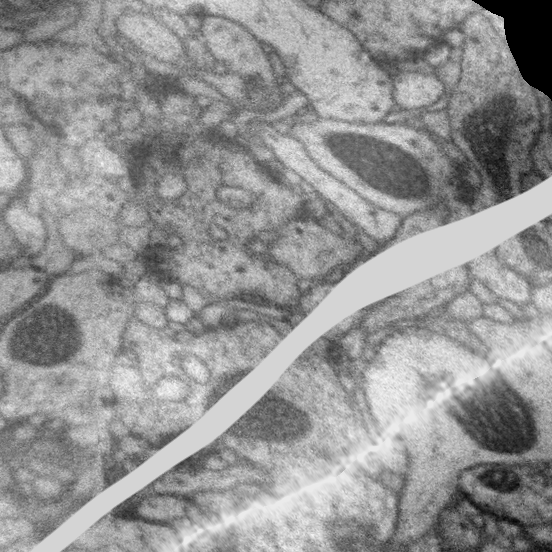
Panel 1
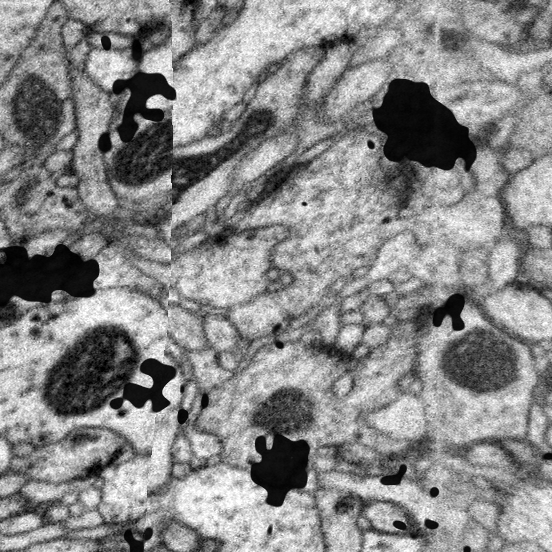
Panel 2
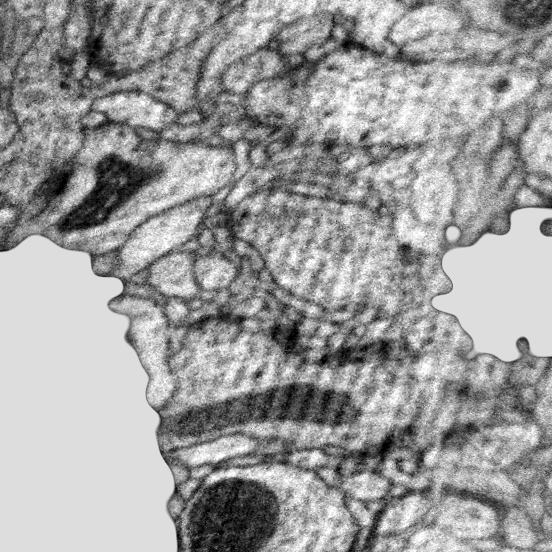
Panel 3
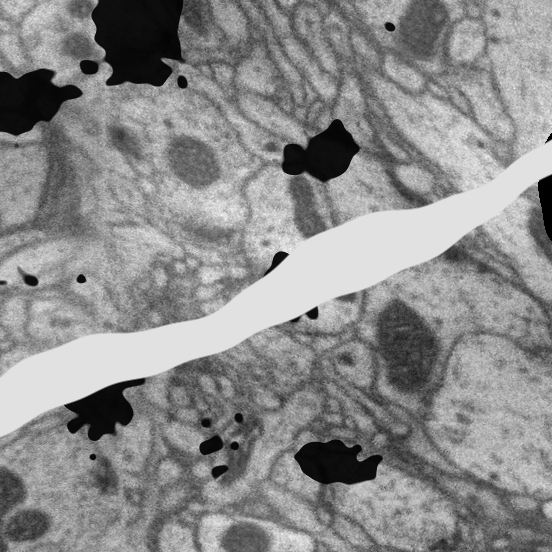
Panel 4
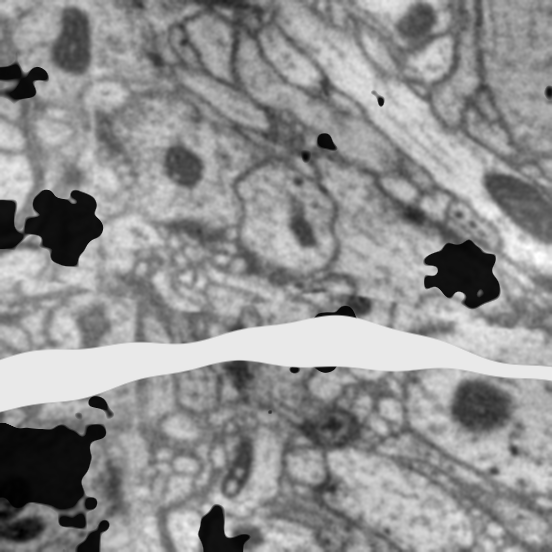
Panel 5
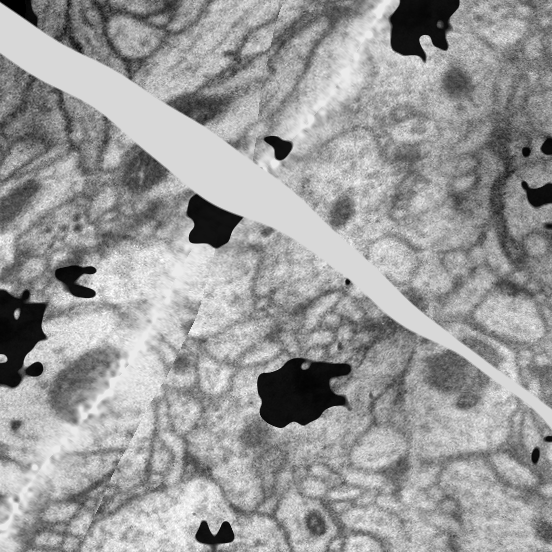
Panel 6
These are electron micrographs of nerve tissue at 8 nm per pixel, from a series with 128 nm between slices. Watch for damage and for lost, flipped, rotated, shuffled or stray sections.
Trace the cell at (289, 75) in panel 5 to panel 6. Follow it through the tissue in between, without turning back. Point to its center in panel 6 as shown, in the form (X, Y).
(265, 37)

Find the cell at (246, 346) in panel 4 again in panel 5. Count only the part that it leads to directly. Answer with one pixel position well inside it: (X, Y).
(172, 302)

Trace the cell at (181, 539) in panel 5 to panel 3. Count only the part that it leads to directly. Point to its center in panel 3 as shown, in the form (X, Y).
(366, 486)

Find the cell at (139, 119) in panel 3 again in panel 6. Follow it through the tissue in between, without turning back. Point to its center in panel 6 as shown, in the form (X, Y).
(131, 37)

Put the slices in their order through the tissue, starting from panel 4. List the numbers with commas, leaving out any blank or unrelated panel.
4, 5, 6, 2, 1, 3

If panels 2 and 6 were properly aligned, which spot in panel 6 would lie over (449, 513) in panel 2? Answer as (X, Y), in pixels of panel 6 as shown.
(425, 537)

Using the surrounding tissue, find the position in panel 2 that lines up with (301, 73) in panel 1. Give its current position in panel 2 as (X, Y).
(232, 97)

